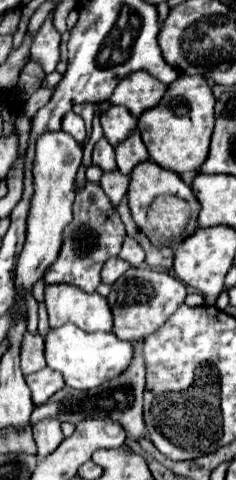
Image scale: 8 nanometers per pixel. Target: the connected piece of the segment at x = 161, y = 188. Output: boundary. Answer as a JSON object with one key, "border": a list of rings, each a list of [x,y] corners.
{"border":[[[150,160],[138,164],[138,166],[132,170],[130,184],[128,184],[128,206],[130,206],[132,218],[134,218],[134,222],[138,224],[138,228],[150,238],[152,244],[156,244],[156,246],[160,246],[160,244],[170,244],[170,246],[172,246],[172,244],[176,244],[176,242],[174,242],[174,240],[172,240],[172,242],[164,242],[164,240],[160,240],[158,234],[156,234],[156,230],[152,230],[152,224],[146,220],[146,214],[148,214],[148,208],[150,208],[152,200],[154,200],[156,196],[162,196],[162,194],[174,194],[174,196],[186,200],[186,202],[192,206],[192,218],[190,218],[190,224],[188,224],[188,226],[190,226],[188,232],[192,234],[192,230],[196,228],[196,214],[198,214],[198,210],[200,210],[200,204],[198,204],[198,200],[196,200],[192,188],[186,186],[186,184],[182,182],[182,178],[180,178],[176,172],[166,170],[166,168],[162,168],[162,166],[156,166],[156,164],[150,162]]]}

